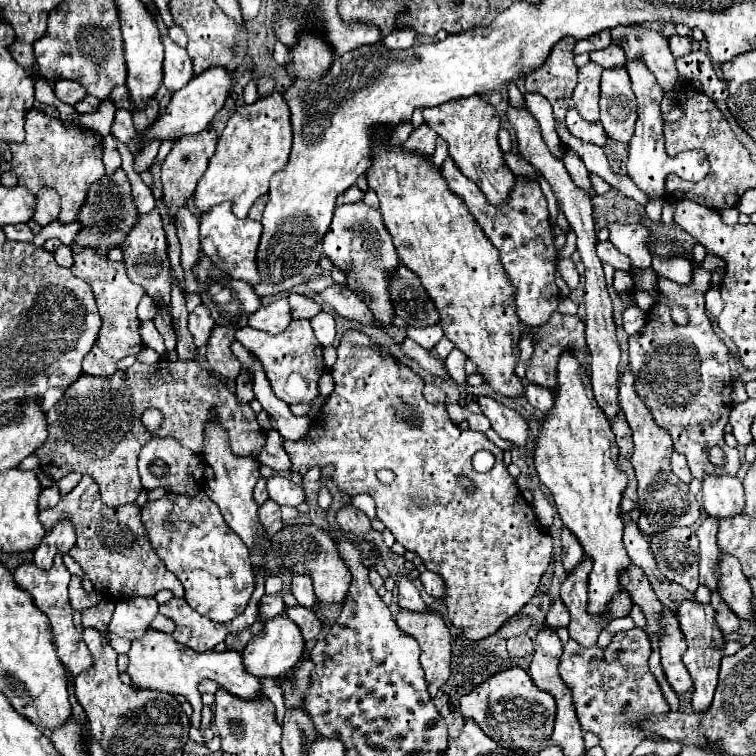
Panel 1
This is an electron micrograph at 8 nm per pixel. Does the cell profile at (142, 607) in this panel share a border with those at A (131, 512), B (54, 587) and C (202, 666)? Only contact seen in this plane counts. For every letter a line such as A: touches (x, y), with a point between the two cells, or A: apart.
A: touches (135, 596)
B: apart
C: touches (143, 636)

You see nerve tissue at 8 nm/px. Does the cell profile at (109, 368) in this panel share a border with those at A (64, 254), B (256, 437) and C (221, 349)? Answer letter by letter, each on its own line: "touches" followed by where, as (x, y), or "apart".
A: touches (72, 257)
B: touches (99, 376)
C: apart

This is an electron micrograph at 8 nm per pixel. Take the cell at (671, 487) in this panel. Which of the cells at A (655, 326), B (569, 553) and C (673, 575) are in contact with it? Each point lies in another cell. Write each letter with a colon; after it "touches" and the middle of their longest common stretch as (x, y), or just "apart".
A: touches (649, 410)
B: apart
C: touches (671, 528)

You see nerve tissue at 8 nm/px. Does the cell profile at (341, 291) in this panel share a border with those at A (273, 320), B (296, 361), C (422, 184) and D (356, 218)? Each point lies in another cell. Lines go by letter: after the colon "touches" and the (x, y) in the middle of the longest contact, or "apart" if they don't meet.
A: apart
B: apart
C: apart
D: touches (363, 301)

